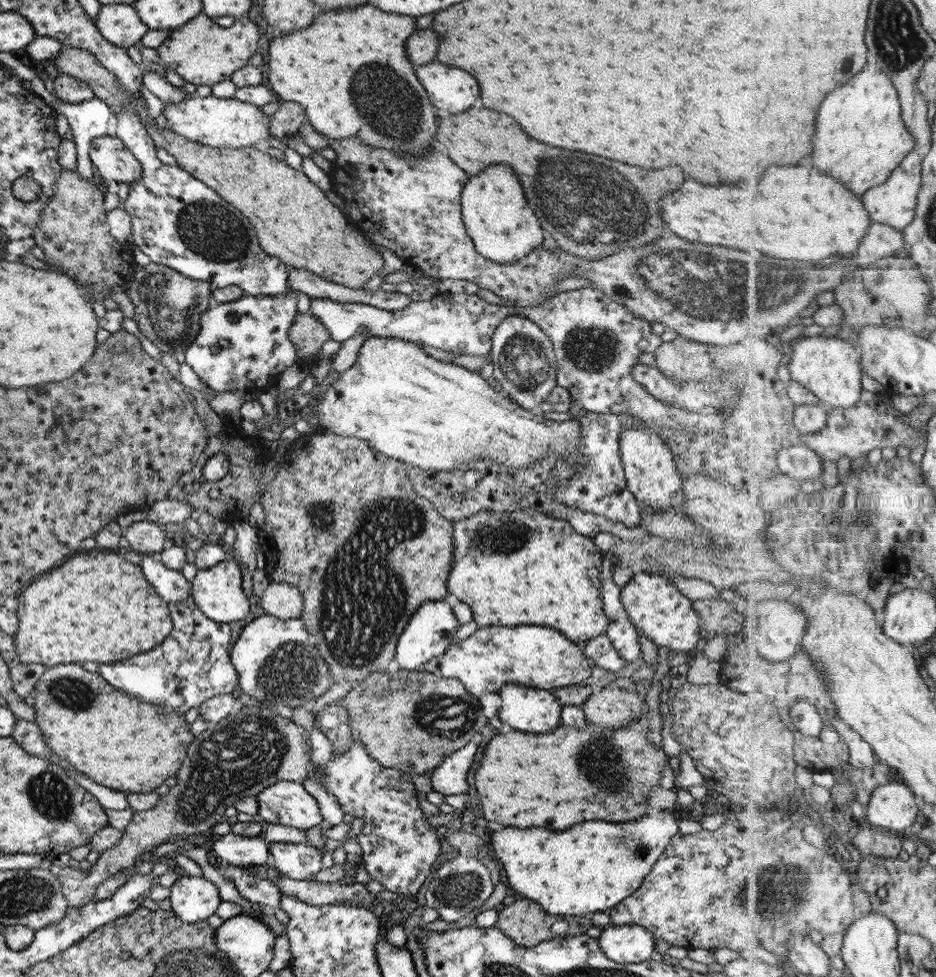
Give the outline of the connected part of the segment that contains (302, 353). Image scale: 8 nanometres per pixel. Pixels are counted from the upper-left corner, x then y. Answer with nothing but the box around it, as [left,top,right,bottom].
[287,312,330,366]

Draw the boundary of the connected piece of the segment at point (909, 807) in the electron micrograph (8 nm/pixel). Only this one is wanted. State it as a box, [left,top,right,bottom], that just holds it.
[865,782,920,834]

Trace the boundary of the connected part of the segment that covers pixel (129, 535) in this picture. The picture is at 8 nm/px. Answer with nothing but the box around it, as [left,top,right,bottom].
[122,519,169,555]

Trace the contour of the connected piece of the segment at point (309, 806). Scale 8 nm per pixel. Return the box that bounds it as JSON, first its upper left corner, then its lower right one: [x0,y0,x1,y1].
[255,780,322,830]

